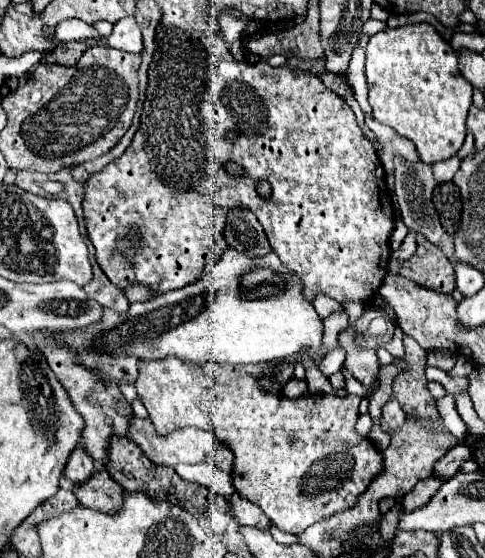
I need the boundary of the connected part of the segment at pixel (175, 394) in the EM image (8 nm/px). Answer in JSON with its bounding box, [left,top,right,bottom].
[134,356,382,534]

